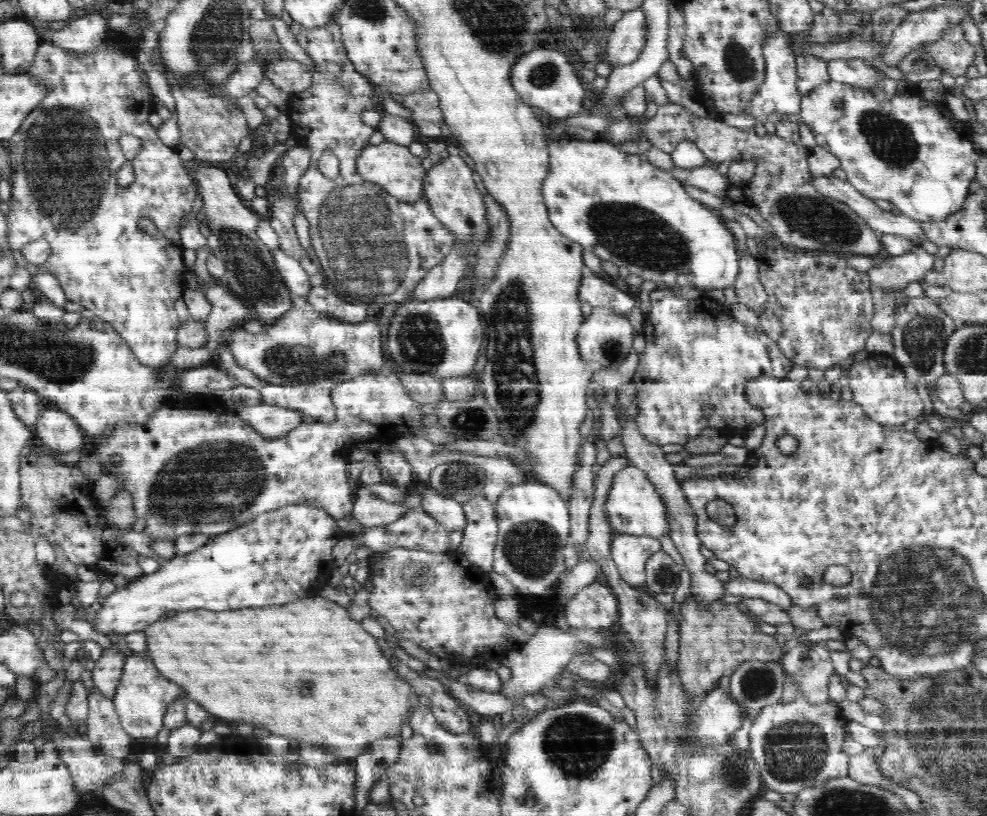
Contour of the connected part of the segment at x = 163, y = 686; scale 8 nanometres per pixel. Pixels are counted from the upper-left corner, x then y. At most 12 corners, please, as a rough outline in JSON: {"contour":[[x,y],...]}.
{"contour":[[127,658],[113,698],[123,730],[155,738],[180,685]]}

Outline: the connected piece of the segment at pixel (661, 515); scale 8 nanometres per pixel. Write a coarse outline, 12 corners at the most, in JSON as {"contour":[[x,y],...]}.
{"contour":[[615,474],[605,504],[614,532],[670,532],[666,503],[647,474]]}

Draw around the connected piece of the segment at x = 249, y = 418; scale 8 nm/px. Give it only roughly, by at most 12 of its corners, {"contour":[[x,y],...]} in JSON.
{"contour":[[240,405],[239,418],[266,440],[302,423],[299,410]]}

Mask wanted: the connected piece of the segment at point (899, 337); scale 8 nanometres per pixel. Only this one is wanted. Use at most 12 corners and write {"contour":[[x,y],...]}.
{"contour":[[934,299],[899,303],[893,357],[922,372],[934,414],[967,420],[934,395],[954,321]]}

